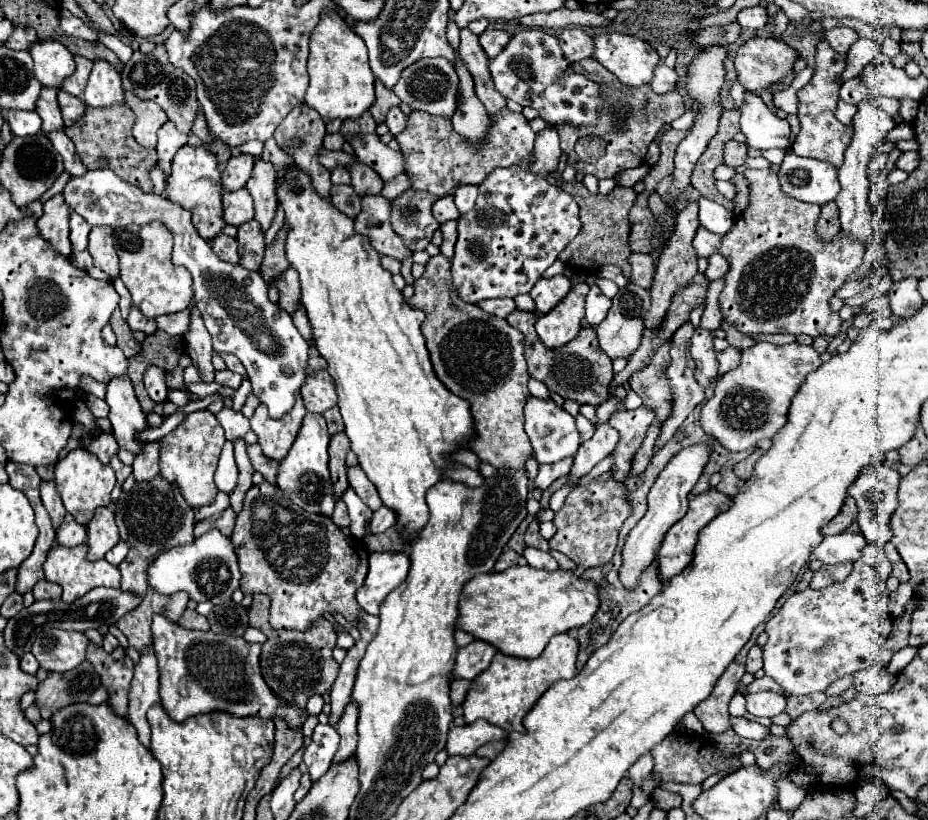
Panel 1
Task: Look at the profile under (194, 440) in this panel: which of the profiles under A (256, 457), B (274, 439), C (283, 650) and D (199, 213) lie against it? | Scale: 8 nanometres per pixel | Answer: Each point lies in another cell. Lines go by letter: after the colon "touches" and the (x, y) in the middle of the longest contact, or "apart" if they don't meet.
A: apart
B: apart
C: apart
D: apart

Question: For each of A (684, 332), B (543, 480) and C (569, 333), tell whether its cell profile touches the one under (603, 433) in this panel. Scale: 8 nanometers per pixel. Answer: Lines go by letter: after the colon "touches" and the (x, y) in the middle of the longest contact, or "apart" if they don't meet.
A: apart
B: touches (571, 465)
C: apart

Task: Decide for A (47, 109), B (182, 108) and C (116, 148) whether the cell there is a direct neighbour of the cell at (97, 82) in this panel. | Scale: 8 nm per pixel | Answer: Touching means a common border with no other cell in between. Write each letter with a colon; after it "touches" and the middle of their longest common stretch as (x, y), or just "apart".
A: apart
B: touches (121, 82)
C: touches (105, 107)

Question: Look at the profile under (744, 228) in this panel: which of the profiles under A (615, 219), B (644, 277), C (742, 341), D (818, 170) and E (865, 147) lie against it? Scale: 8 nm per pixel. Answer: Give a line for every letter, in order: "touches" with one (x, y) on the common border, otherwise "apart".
A: apart
B: apart
C: touches (735, 327)
D: touches (794, 196)
E: touches (854, 237)

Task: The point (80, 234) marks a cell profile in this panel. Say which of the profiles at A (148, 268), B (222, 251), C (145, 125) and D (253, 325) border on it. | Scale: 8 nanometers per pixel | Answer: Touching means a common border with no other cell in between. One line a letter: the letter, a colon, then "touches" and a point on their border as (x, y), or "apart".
A: apart
B: apart
C: apart
D: touches (82, 216)

